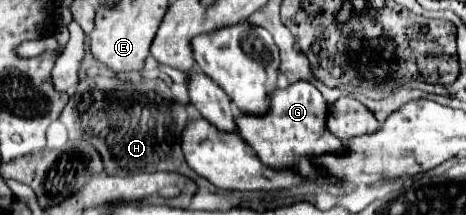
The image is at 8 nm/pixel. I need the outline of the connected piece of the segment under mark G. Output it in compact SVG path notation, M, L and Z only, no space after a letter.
M309 81L291 83L287 89L277 89L269 93L269 111L265 115L241 115L235 119L239 135L255 149L259 159L269 167L295 169L303 177L313 179L313 163L311 159L321 153L339 153L343 143L335 139L327 127L327 101L321 91Z

